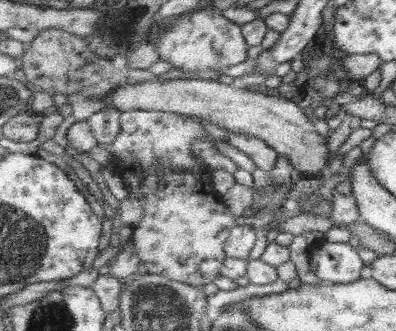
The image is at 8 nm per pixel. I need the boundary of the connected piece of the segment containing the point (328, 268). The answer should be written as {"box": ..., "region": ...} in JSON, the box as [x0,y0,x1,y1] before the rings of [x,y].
{"box":[309,242,365,284],"region":[[[325,242],[311,250],[309,271],[322,282],[343,284],[365,274],[357,251],[349,243]]]}

